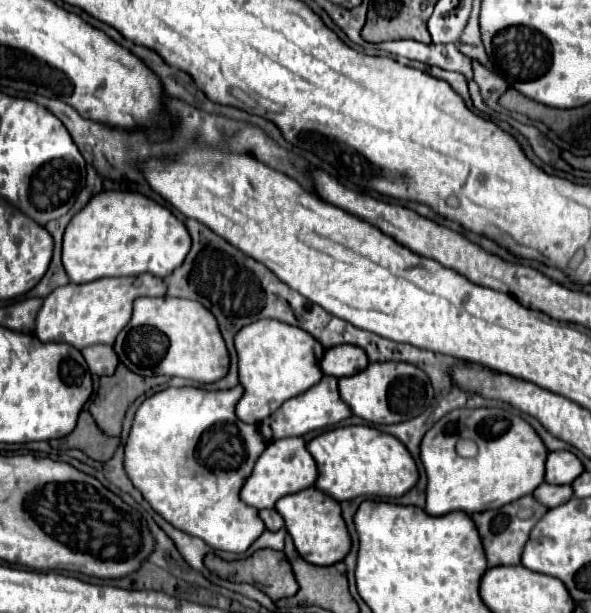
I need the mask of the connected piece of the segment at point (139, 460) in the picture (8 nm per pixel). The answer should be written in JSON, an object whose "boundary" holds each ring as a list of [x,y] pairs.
{"boundary":[[[237,385],[227,391],[207,391],[197,387],[167,387],[141,403],[135,413],[129,439],[125,443],[125,471],[131,483],[141,491],[145,501],[175,529],[203,539],[211,549],[245,553],[251,543],[265,531],[257,511],[239,499],[245,479],[251,475],[265,443],[257,425],[245,425],[235,417],[235,405],[243,395]]]}

